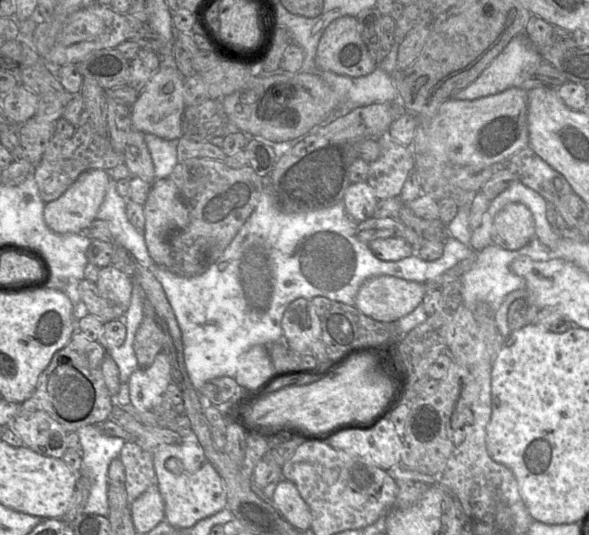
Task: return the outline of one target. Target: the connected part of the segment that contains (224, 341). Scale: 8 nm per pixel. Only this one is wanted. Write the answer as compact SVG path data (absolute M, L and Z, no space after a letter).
M110 179L96 218L104 220L108 224L113 242L134 256L138 263L148 269L161 284L181 331L187 375L197 391L211 379L223 376L234 377L240 357L252 346L269 346L282 341L281 321L284 312L298 298L310 300L321 296L332 302L355 305L356 296L361 285L368 279L381 275L432 284L461 261L473 258L474 251L479 251L492 244L494 218L509 203L522 203L529 208L535 221L535 237L543 246L549 250L554 249L560 239L559 232L547 220L547 201L535 190L525 186L520 181L516 181L512 182L507 189L490 201L487 211L482 216L481 224L472 231L473 236L471 237L470 246L453 237L448 237L445 240L443 255L438 260L427 262L413 254L398 261L383 261L373 254L368 243L363 243L358 239L356 229L352 228L343 203L319 210L287 212L272 199L268 181L265 179L264 190L257 206L222 256L203 274L195 277L183 277L154 263L149 255L143 233L138 232L128 220L126 201L117 193L116 181Z

